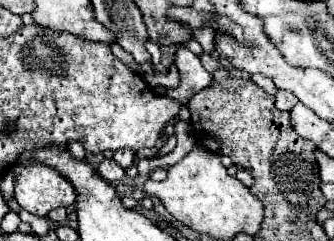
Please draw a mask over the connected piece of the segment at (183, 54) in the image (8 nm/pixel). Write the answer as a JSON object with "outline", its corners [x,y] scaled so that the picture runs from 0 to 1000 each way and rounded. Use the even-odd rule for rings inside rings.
{"outline":[[[536,195],[524,220],[524,278],[536,286],[542,344],[524,369],[497,369],[497,394],[542,419],[554,444],[566,411],[632,344],[632,303],[608,286],[596,237],[560,195]]]}

